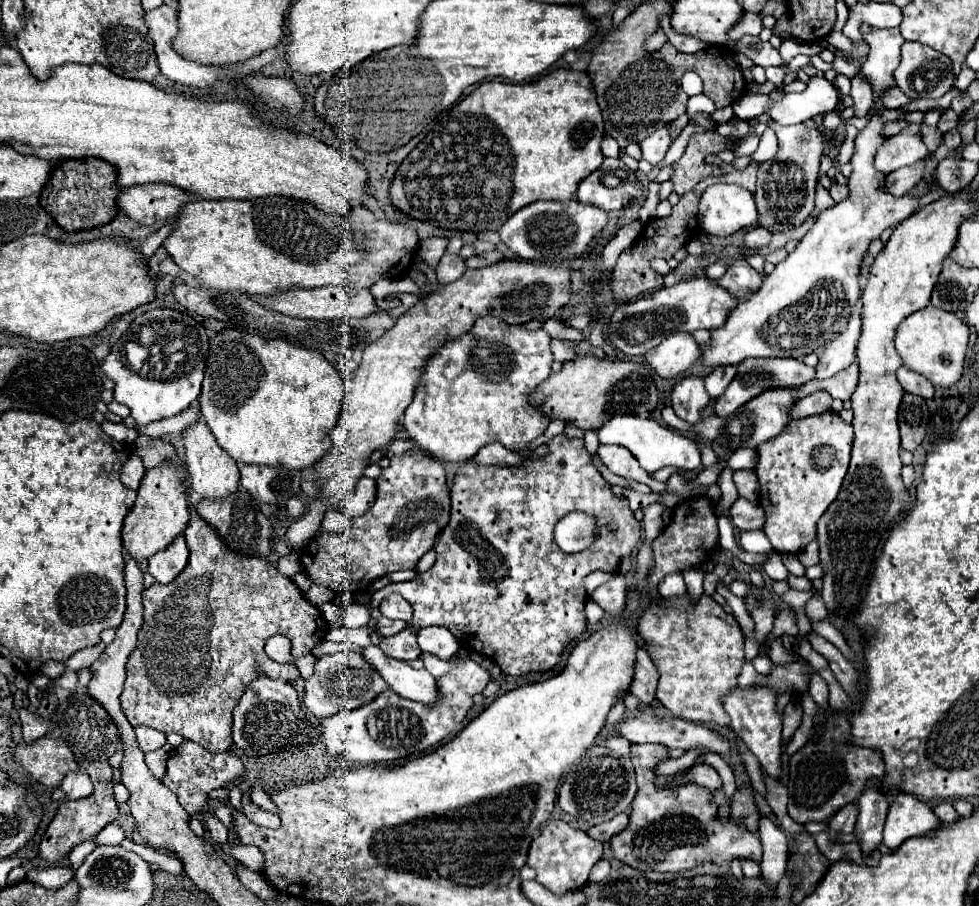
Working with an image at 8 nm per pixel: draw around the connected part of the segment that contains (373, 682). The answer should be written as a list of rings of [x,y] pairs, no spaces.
[[[339,652],[339,654],[317,658],[313,676],[305,680],[303,704],[317,718],[329,718],[343,710],[353,710],[369,704],[385,690],[389,690],[389,684],[381,678],[381,674],[377,674],[377,670],[359,652]]]

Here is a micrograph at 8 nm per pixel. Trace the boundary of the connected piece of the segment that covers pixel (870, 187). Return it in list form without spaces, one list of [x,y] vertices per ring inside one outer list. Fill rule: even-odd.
[[[873,28],[869,34],[865,34],[865,40],[869,44],[869,54],[865,58],[865,62],[861,64],[861,76],[871,84],[873,88],[873,96],[875,96],[875,112],[869,116],[867,126],[857,134],[855,138],[855,150],[853,150],[853,158],[851,158],[851,174],[847,178],[847,186],[849,186],[849,196],[841,202],[837,202],[835,206],[823,210],[815,222],[815,226],[801,238],[799,246],[789,252],[789,256],[779,262],[775,266],[775,270],[771,274],[765,276],[761,288],[757,292],[753,292],[753,296],[749,300],[739,302],[737,310],[733,310],[733,314],[729,314],[729,322],[725,322],[725,326],[721,326],[721,330],[713,332],[713,342],[701,344],[701,352],[703,352],[703,362],[707,366],[723,366],[723,364],[739,364],[745,358],[803,358],[811,352],[815,352],[817,348],[825,346],[827,342],[833,340],[835,334],[841,334],[841,330],[845,330],[847,322],[849,322],[849,314],[855,306],[855,302],[861,296],[861,262],[863,256],[869,248],[869,244],[873,240],[877,240],[881,236],[883,230],[895,226],[897,222],[901,222],[903,218],[907,218],[909,214],[913,214],[919,208],[919,200],[923,194],[903,194],[903,196],[893,196],[887,190],[883,190],[883,182],[885,182],[885,172],[879,172],[875,168],[875,154],[879,150],[879,146],[885,142],[883,136],[883,100],[881,96],[895,88],[895,68],[901,62],[899,50],[901,44],[905,42],[899,28],[887,28],[887,30],[877,30]]]

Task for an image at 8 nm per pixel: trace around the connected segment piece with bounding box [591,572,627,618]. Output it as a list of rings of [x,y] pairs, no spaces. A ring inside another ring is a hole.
[[[615,574],[609,582],[599,586],[591,596],[605,612],[611,616],[621,616],[627,600],[627,586],[625,586],[625,574]]]

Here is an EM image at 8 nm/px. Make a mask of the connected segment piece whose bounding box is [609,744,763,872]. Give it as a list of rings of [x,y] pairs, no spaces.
[[[633,744],[631,762],[637,772],[637,796],[629,816],[629,826],[611,838],[613,854],[643,872],[681,872],[699,864],[711,862],[717,866],[729,866],[733,858],[751,858],[761,862],[761,842],[745,826],[731,822],[721,824],[717,818],[717,806],[713,806],[711,790],[697,784],[685,784],[677,790],[657,790],[653,786],[653,768],[661,760],[667,760],[669,750],[657,744]]]

